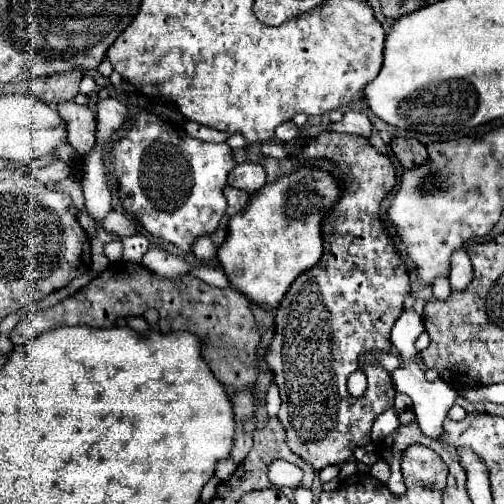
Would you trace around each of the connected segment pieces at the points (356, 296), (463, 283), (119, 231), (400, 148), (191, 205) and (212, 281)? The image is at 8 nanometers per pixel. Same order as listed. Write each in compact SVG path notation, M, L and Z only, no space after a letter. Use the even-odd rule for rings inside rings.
M323 131L311 139L303 151L303 157L327 157L341 165L343 173L347 175L347 187L343 187L343 201L339 201L323 221L325 249L321 261L293 281L277 309L275 337L265 359L275 375L275 383L281 389L279 421L285 429L285 441L295 455L303 457L303 461L307 461L313 469L321 471L327 465L341 465L353 459L353 449L371 441L373 421L387 409L393 409L395 385L391 375L377 365L361 369L359 355L369 349L391 349L389 333L393 321L403 313L403 301L411 287L407 267L397 257L387 231L379 221L379 205L395 185L395 169L391 159L379 153L365 137L335 131ZM357 369L361 369L367 377L367 391L363 397L353 397L347 391L347 379Z
M461 249L459 253L453 255L453 259L451 259L449 281L451 281L451 289L453 289L453 291L463 291L463 289L467 289L469 283L473 281L471 261L469 261L465 249Z
M111 211L103 221L101 225L105 227L105 231L114 233L120 238L125 238L135 233L135 227L131 223L131 219L125 215L125 213L119 213L119 211Z
M393 137L391 139L391 151L401 161L403 167L419 165L427 159L427 149L417 139L405 139L405 137Z
M139 109L131 127L125 129L123 137L113 143L109 157L115 179L119 183L119 199L123 203L123 209L131 217L135 217L153 237L173 243L185 257L189 257L199 237L215 233L227 209L223 187L227 185L229 171L237 165L227 143L205 143L193 139L179 123L163 121L147 109Z
M209 263L207 265L199 265L191 273L195 277L199 277L201 281L205 281L207 285L211 285L211 287L229 287L229 279L227 279L225 271L219 269L219 267L213 267L213 263L211 265Z

